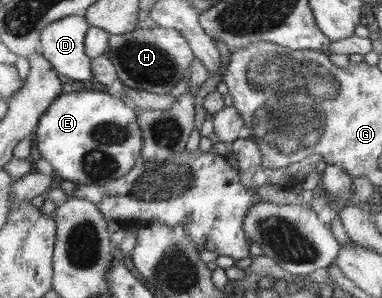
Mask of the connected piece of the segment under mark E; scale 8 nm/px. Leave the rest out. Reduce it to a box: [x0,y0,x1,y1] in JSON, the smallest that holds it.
[36,92,144,185]

